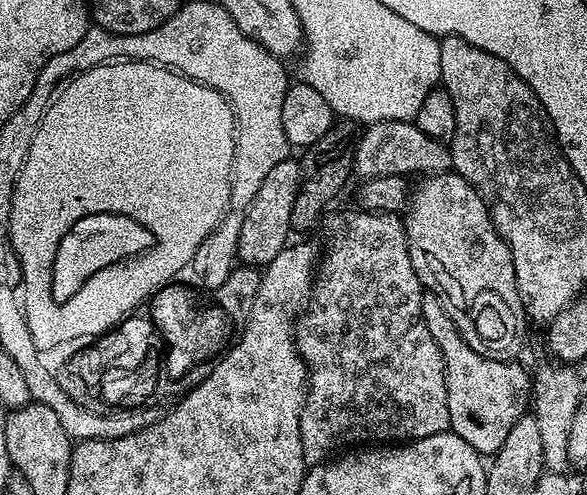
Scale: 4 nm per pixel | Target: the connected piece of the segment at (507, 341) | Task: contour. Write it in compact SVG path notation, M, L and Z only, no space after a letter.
M441 173L419 180L411 188L403 212L404 232L408 238L410 265L418 273L421 284L442 301L448 316L460 330L460 335L482 357L515 360L530 326L520 290L516 288L514 261L504 238L492 223L492 212L478 192L461 175Z

